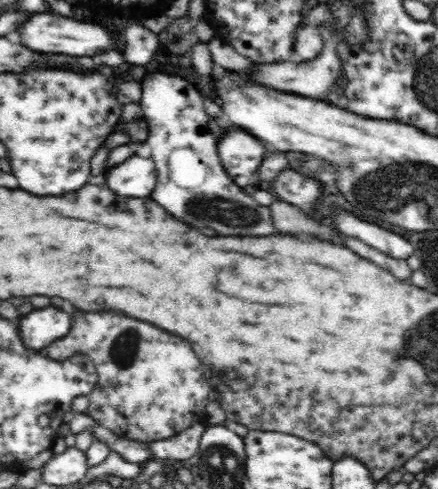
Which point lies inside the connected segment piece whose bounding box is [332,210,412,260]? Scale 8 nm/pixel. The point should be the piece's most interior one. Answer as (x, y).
(387, 242)

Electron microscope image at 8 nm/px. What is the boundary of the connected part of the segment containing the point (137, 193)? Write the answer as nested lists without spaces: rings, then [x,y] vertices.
[[[132,155],[122,164],[111,167],[104,179],[108,188],[118,196],[146,198],[156,186],[157,172],[154,161],[138,155]]]

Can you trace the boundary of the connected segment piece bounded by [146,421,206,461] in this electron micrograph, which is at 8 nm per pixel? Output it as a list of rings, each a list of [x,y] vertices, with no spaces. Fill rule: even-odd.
[[[203,421],[198,422],[172,438],[152,443],[146,442],[146,444],[152,455],[157,459],[184,461],[198,453],[201,440],[200,436],[204,434],[205,427],[206,424]]]

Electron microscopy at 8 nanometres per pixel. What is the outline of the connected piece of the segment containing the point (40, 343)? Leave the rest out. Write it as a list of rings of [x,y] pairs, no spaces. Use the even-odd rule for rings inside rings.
[[[44,308],[20,320],[20,339],[26,349],[44,349],[63,338],[70,330],[70,316],[58,308]]]

